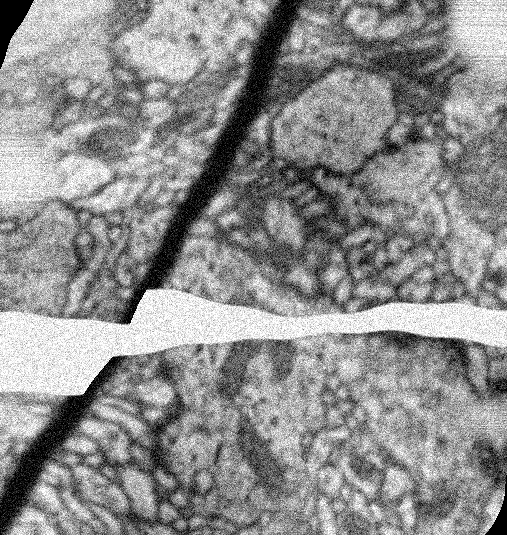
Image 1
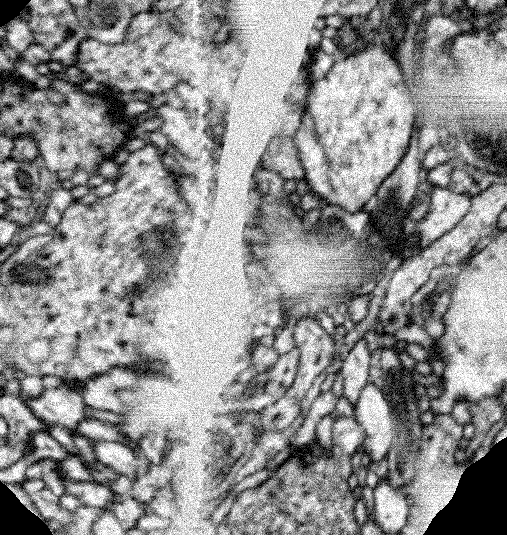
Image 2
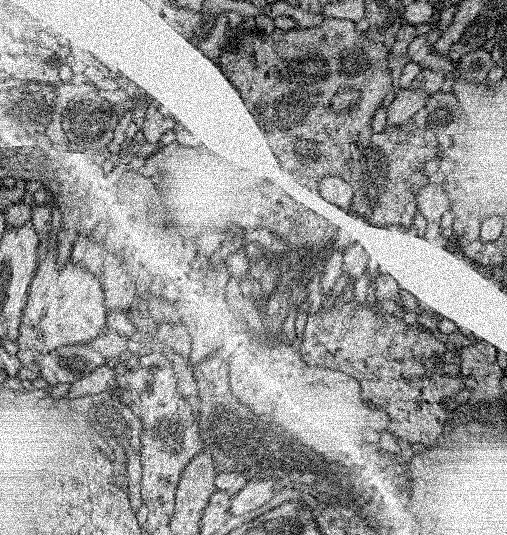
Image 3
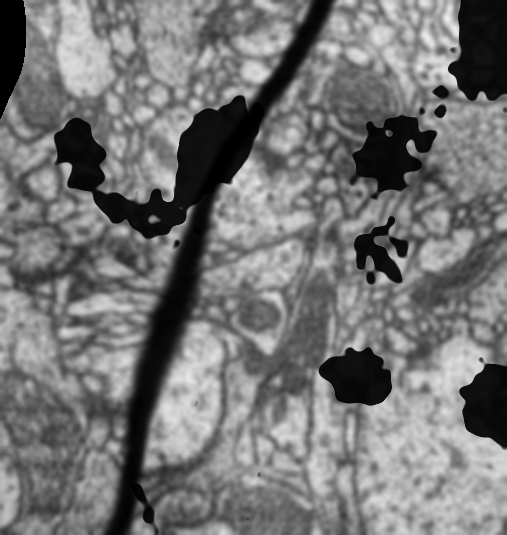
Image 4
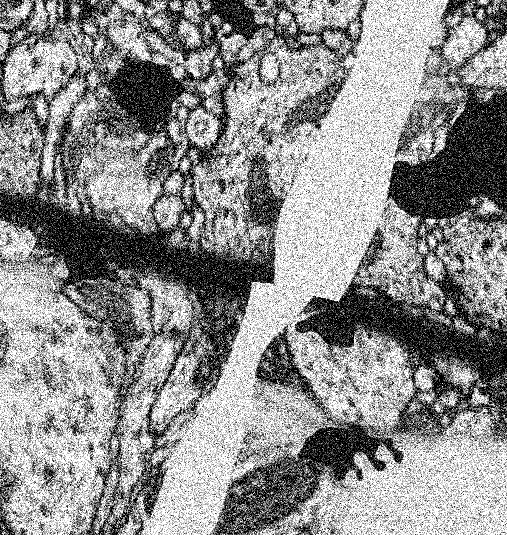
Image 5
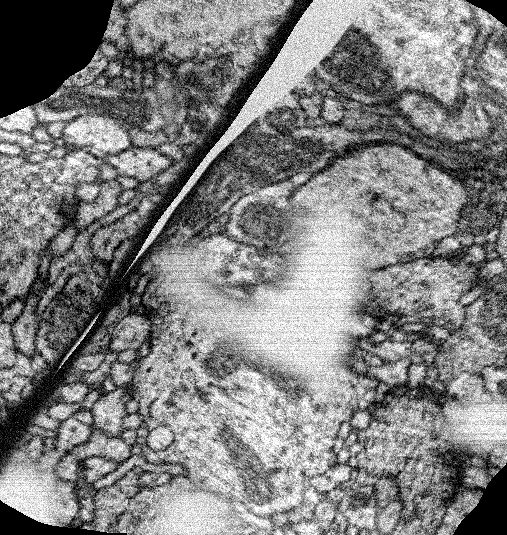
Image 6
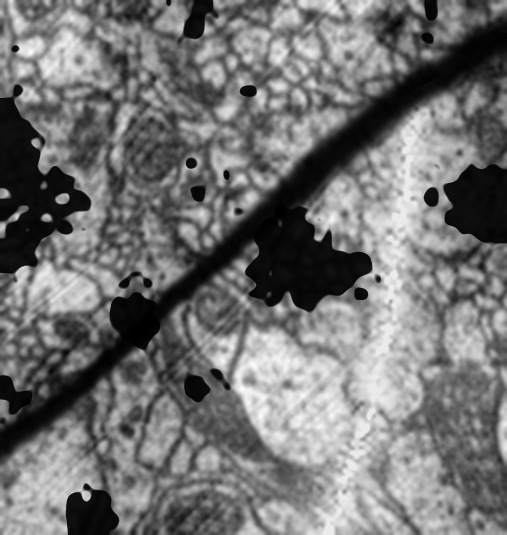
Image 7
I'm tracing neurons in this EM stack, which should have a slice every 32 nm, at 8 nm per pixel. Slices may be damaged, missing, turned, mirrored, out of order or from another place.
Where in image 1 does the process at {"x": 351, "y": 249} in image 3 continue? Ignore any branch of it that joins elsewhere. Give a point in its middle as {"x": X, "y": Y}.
{"x": 300, "y": 275}

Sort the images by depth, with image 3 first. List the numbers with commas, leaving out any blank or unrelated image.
3, 7, 1, 5, 6, 2, 4

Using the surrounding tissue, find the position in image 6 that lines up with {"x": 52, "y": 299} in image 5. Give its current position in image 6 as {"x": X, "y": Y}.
{"x": 172, "y": 51}

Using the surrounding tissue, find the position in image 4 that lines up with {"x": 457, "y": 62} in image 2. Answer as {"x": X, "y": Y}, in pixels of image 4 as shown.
{"x": 187, "y": 526}

